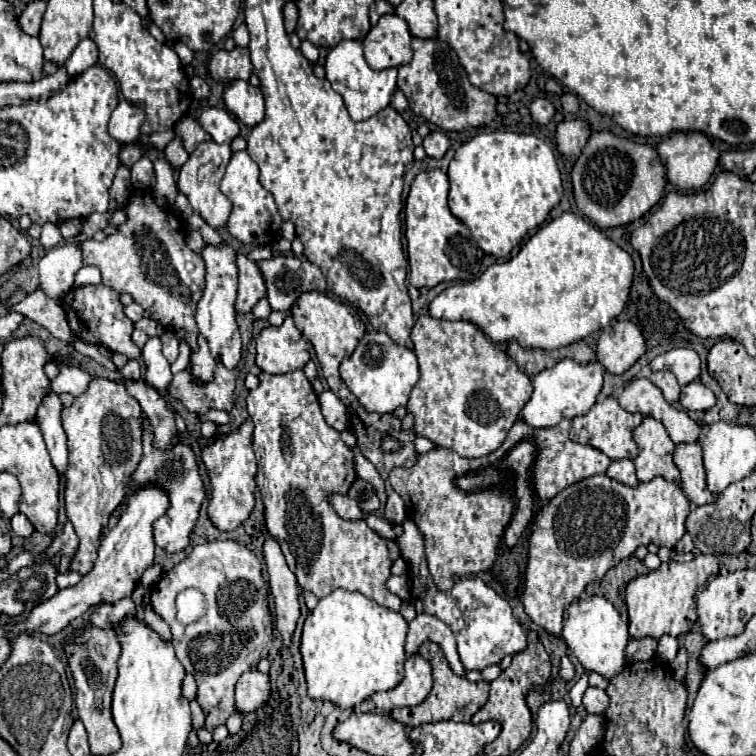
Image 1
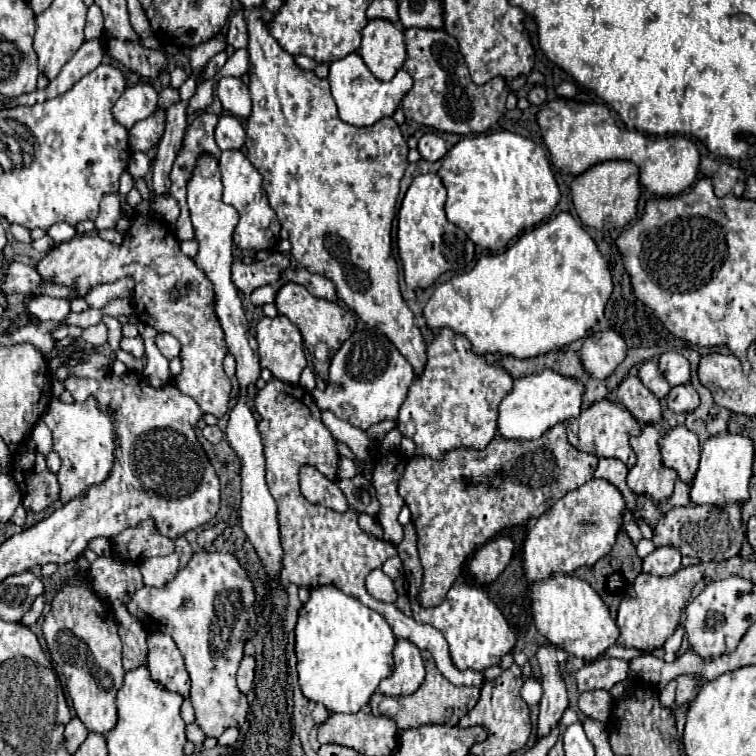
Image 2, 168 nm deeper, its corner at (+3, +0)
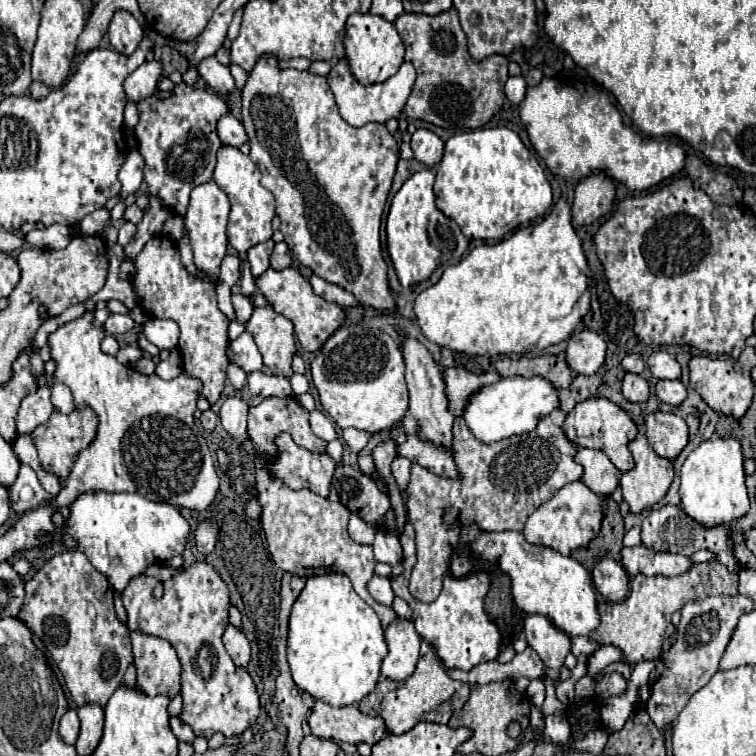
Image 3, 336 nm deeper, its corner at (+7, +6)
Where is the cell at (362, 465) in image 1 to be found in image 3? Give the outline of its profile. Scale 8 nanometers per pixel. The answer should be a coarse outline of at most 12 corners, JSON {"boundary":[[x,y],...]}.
{"boundary":[[319,410],[309,414],[311,430],[325,442],[337,438],[333,422]]}

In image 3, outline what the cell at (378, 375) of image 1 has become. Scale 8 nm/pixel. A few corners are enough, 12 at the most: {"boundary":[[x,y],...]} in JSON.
{"boundary":[[343,326],[311,362],[323,412],[375,434],[407,412],[401,350]]}

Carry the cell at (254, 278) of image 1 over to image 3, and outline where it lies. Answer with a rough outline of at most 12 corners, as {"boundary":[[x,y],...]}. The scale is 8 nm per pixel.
{"boundary":[[285,242],[275,244],[271,268],[283,270],[291,266],[291,254]]}

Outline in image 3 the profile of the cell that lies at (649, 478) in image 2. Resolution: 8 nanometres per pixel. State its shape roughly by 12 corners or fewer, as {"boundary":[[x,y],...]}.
{"boundary":[[643,432],[629,442],[635,466],[621,476],[629,510],[651,508],[675,472]]}

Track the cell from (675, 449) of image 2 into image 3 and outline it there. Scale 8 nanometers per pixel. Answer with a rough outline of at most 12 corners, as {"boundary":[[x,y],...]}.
{"boundary":[[673,412],[645,416],[645,436],[661,458],[675,460],[689,430]]}

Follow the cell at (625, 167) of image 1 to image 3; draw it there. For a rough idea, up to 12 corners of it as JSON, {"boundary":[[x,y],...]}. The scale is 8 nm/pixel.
{"boundary":[[591,174],[575,186],[573,224],[609,214],[615,182]]}

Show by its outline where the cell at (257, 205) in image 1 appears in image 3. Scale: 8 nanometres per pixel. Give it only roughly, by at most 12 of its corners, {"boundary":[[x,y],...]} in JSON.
{"boundary":[[221,146],[213,180],[231,200],[229,244],[269,240],[275,198],[239,148]]}

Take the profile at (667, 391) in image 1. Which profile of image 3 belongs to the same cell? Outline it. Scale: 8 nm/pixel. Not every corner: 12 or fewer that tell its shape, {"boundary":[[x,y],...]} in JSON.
{"boundary":[[639,354],[623,358],[623,368],[633,374],[643,374],[645,362]]}

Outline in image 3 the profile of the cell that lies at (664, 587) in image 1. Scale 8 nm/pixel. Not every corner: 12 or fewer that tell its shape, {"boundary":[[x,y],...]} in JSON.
{"boundary":[[719,560],[685,574],[633,578],[619,604],[601,602],[589,636],[629,664],[661,654],[675,610],[737,594]]}

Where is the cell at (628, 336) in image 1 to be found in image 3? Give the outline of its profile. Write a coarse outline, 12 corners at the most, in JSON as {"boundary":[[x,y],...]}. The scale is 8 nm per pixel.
{"boundary":[[593,330],[573,332],[567,364],[573,372],[595,374],[607,342]]}

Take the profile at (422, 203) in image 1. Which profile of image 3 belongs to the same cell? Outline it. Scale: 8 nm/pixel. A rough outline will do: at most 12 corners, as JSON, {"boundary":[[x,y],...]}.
{"boundary":[[433,170],[401,186],[387,216],[387,250],[401,286],[447,260],[429,240],[443,228]]}

